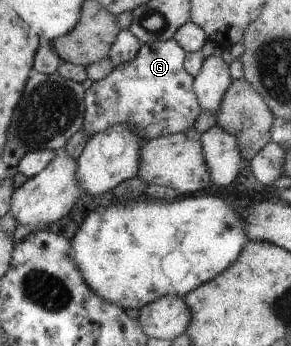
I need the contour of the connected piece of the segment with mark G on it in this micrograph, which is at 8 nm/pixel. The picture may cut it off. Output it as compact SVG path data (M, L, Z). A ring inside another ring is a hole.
M171 38L166 41L157 41L152 45L142 45L137 56L131 62L116 66L103 80L93 81L91 87L84 92L84 123L83 132L89 137L97 132L103 132L111 126L125 124L129 126L141 141L160 136L193 129L195 120L202 112L193 90L194 78L184 67L186 52Z

